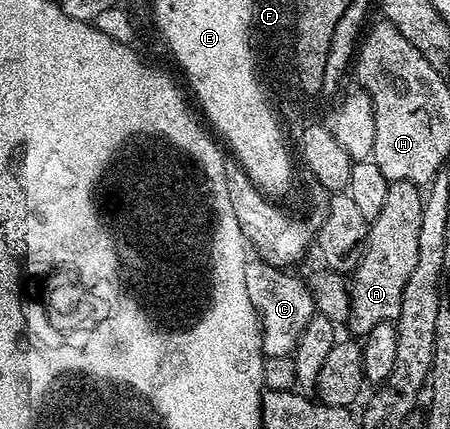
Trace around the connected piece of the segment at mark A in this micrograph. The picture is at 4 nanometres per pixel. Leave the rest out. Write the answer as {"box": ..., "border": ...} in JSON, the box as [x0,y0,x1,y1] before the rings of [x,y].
{"box":[349,180,423,337],"border":[[[393,180],[388,183],[385,206],[381,206],[381,214],[370,221],[361,255],[353,268],[355,277],[349,280],[349,325],[356,332],[356,337],[366,336],[373,326],[381,322],[393,322],[401,314],[401,294],[405,294],[405,282],[409,282],[409,274],[413,274],[413,266],[417,266],[419,257],[417,234],[421,232],[423,197],[420,185],[411,180]]]}

